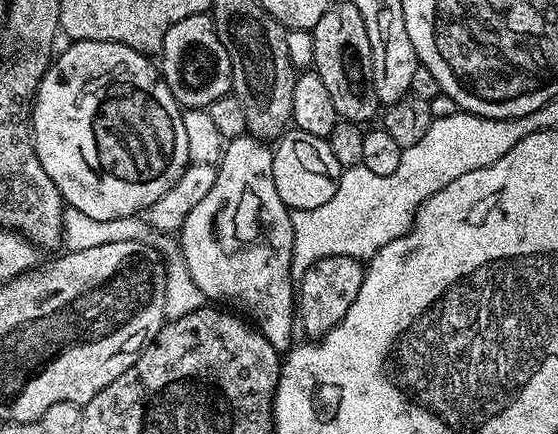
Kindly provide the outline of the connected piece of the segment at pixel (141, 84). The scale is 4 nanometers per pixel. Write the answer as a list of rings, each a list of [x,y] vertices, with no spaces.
[[[95,40],[70,41],[68,45],[50,61],[33,98],[31,133],[35,156],[39,156],[39,164],[51,176],[55,188],[59,188],[68,209],[84,212],[95,220],[140,215],[170,190],[190,165],[182,107],[167,88],[160,69],[138,50]]]

